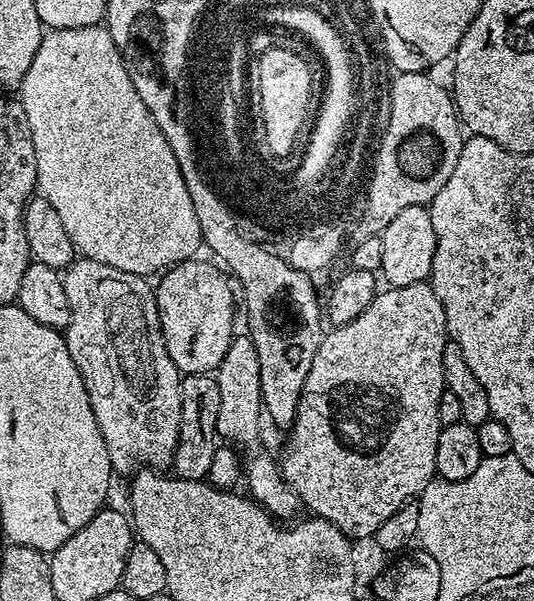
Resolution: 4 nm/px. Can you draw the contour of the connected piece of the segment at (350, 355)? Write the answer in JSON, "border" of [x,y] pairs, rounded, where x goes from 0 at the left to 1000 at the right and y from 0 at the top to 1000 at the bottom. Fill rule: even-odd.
{"border":[[[801,471],[755,474],[753,478],[723,476],[708,483],[706,493],[665,527],[665,534],[650,534],[642,541],[610,549],[601,559],[601,572],[590,587],[590,601],[582,601],[582,621],[575,621],[575,634],[567,634],[567,654],[560,661],[556,699],[537,719],[541,732],[534,737],[534,752],[522,757],[526,792],[537,807],[564,830],[569,849],[584,854],[592,862],[620,867],[655,899],[699,892],[758,837],[779,832],[792,812],[818,790],[815,774],[815,747],[822,740],[822,720],[828,707],[822,700],[822,661],[837,649],[833,622],[830,621],[830,581],[837,569],[841,549],[830,521],[830,507],[815,488],[815,481]]]}

